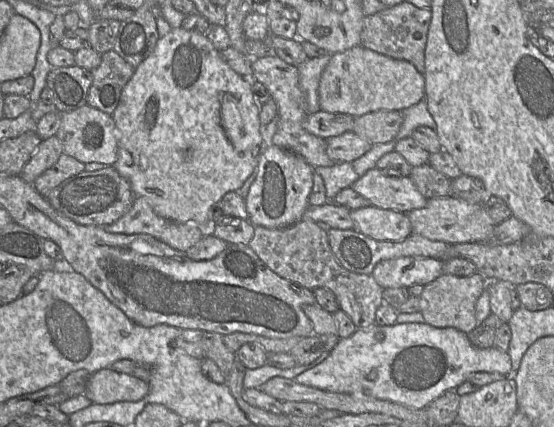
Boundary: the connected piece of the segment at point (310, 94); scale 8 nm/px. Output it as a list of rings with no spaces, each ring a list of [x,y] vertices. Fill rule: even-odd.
[[[331,53],[316,58],[308,58],[298,65],[299,82],[307,100],[307,115],[320,111],[318,89],[322,73],[327,66]]]

